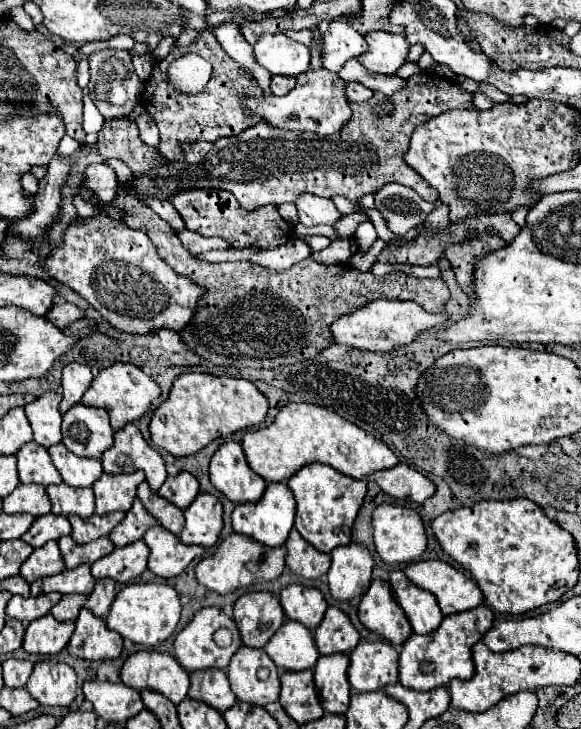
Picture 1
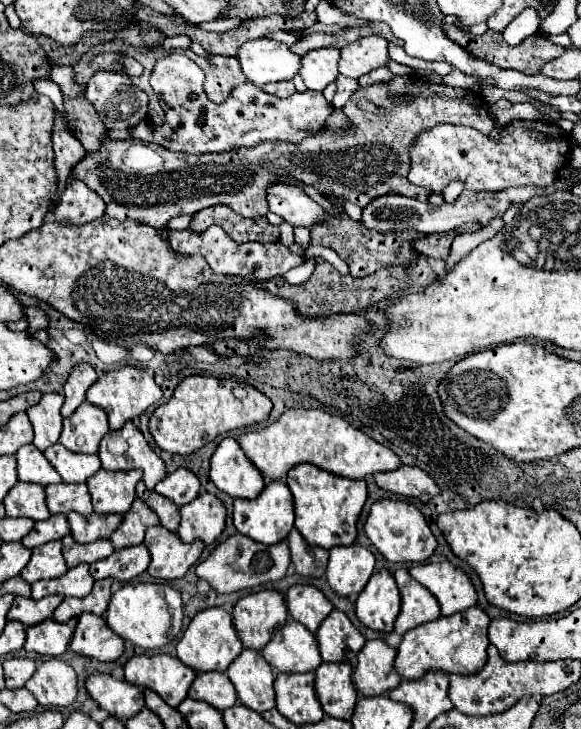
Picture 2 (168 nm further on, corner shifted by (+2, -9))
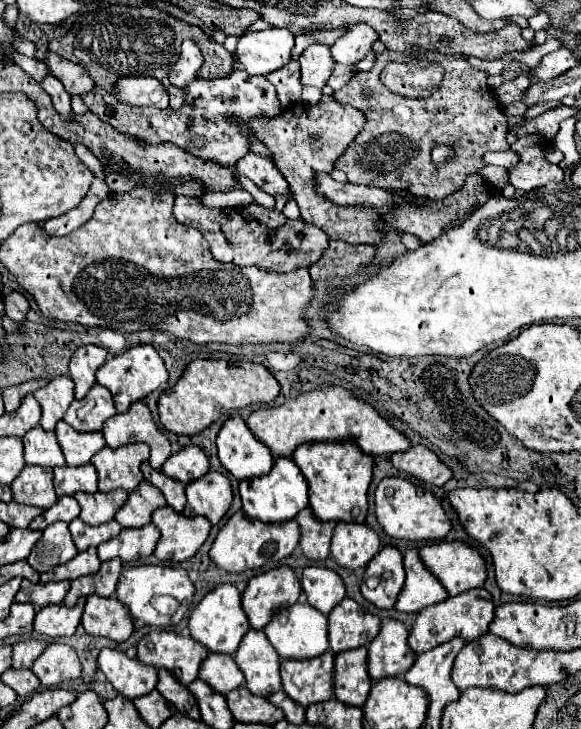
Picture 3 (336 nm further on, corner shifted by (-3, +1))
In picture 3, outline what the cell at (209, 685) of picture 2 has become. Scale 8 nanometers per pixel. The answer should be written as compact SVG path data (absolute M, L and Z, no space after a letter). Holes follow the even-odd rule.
M209 653L209 657L201 665L199 679L205 681L217 693L227 695L229 691L237 689L243 683L243 673L239 671L231 655Z

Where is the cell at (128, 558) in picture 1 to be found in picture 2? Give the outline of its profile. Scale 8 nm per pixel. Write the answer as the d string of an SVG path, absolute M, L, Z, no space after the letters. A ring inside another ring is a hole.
M140 543L136 547L126 547L120 551L114 551L110 557L96 561L90 565L90 573L94 579L106 579L114 577L118 581L130 581L144 573L150 563L148 549Z

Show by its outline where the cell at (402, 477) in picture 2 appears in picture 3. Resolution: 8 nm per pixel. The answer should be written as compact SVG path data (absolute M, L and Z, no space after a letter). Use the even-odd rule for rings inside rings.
M415 445L405 453L393 453L391 463L395 469L409 473L415 479L421 479L431 485L445 485L451 479L451 469L445 467L427 447Z

